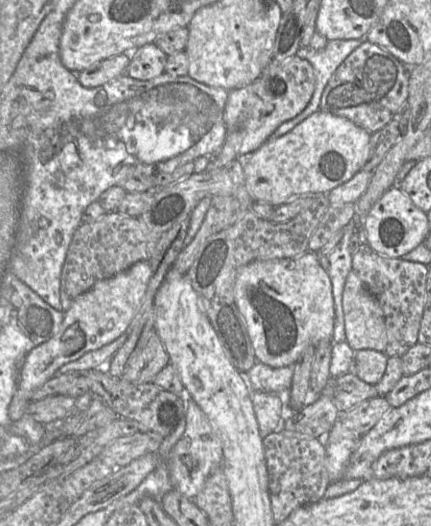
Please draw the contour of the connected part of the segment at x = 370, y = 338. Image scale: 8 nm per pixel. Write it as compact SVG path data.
M354 271L347 276L342 305L346 343L354 350L385 352L387 336L383 311Z

